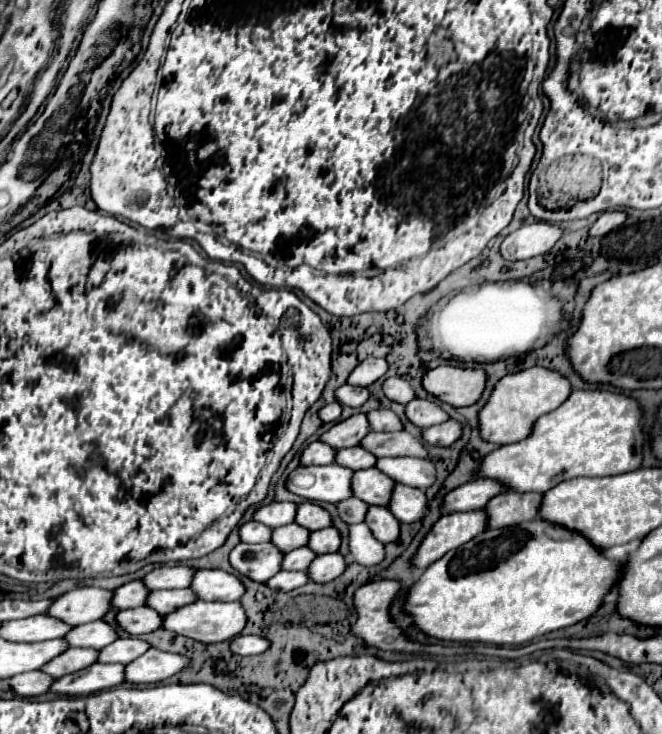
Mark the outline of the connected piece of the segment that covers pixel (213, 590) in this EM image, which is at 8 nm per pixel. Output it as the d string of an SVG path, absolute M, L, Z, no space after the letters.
M196 570L192 576L190 590L198 600L218 600L218 602L234 602L244 594L242 582L224 570Z

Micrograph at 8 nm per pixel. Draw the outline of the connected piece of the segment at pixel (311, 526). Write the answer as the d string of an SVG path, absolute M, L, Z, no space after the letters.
M304 502L296 510L296 524L314 532L314 530L330 526L330 514L324 508L320 508L318 504Z

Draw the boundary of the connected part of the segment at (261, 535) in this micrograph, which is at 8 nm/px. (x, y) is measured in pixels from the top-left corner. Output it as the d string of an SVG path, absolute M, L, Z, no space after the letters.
M250 520L246 524L240 526L240 542L248 542L248 544L258 544L258 542L270 542L270 534L272 530L268 526L262 526L256 520Z

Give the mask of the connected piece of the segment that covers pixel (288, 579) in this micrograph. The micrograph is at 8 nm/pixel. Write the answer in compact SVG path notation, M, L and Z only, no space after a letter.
M280 572L274 574L268 582L264 582L270 590L278 590L278 592L290 592L294 588L300 588L308 582L308 576L304 572Z

